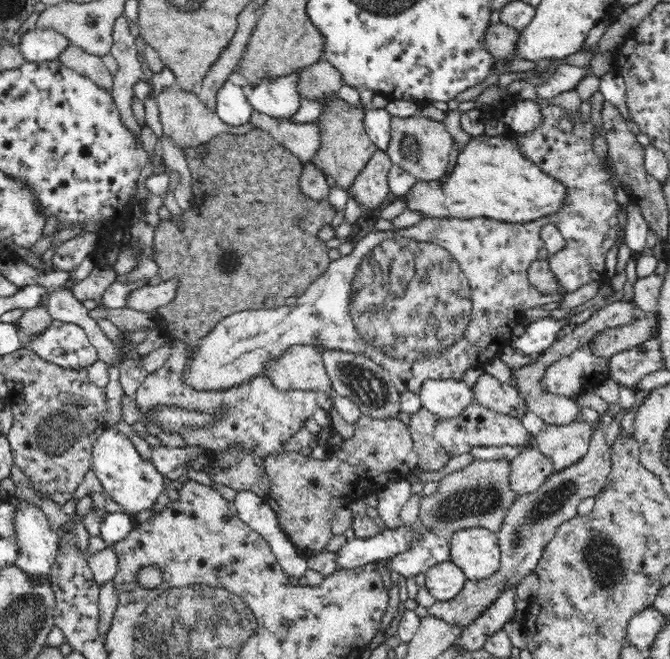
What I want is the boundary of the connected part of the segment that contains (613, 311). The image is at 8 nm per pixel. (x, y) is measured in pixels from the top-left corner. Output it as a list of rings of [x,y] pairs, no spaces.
[[[614,302],[614,304],[610,304],[610,306],[602,308],[602,310],[598,310],[588,322],[576,326],[576,328],[574,328],[572,332],[568,332],[562,340],[556,340],[546,352],[542,352],[542,354],[538,356],[538,362],[528,364],[528,366],[518,368],[518,370],[512,370],[512,374],[516,374],[516,378],[518,378],[518,394],[526,400],[528,410],[534,412],[534,414],[538,414],[546,424],[558,424],[558,426],[570,424],[570,422],[574,422],[578,416],[582,416],[582,408],[580,408],[580,404],[578,404],[574,398],[568,398],[568,400],[566,400],[566,398],[558,398],[556,394],[544,390],[544,382],[542,382],[542,380],[544,380],[546,368],[548,368],[550,364],[554,364],[556,360],[560,360],[562,356],[570,356],[570,354],[572,354],[574,350],[578,350],[580,346],[588,344],[588,342],[592,340],[592,336],[596,336],[598,332],[602,332],[602,330],[606,330],[606,328],[616,328],[616,326],[628,326],[628,324],[632,324],[632,322],[634,322],[634,308],[636,308],[634,302]]]

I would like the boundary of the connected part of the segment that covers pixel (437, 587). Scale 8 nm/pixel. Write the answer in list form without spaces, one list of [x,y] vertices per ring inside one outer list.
[[[442,562],[426,572],[426,588],[438,602],[448,602],[456,598],[466,582],[468,578],[464,570],[458,568],[454,562]]]

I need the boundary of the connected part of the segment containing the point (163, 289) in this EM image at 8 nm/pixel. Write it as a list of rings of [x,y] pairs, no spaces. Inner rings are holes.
[[[168,280],[158,286],[146,284],[146,286],[130,292],[126,308],[136,310],[136,312],[144,312],[144,314],[156,312],[160,306],[168,306],[170,302],[174,302],[176,290],[178,290],[178,280]]]

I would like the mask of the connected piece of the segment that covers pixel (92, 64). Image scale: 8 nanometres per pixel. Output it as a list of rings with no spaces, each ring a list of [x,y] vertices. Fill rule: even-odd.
[[[68,46],[60,58],[58,58],[64,66],[72,68],[74,72],[80,72],[80,76],[88,76],[88,80],[92,80],[96,86],[112,92],[114,88],[114,78],[110,76],[108,68],[104,66],[100,56],[92,56],[88,54],[84,48],[80,46]]]

